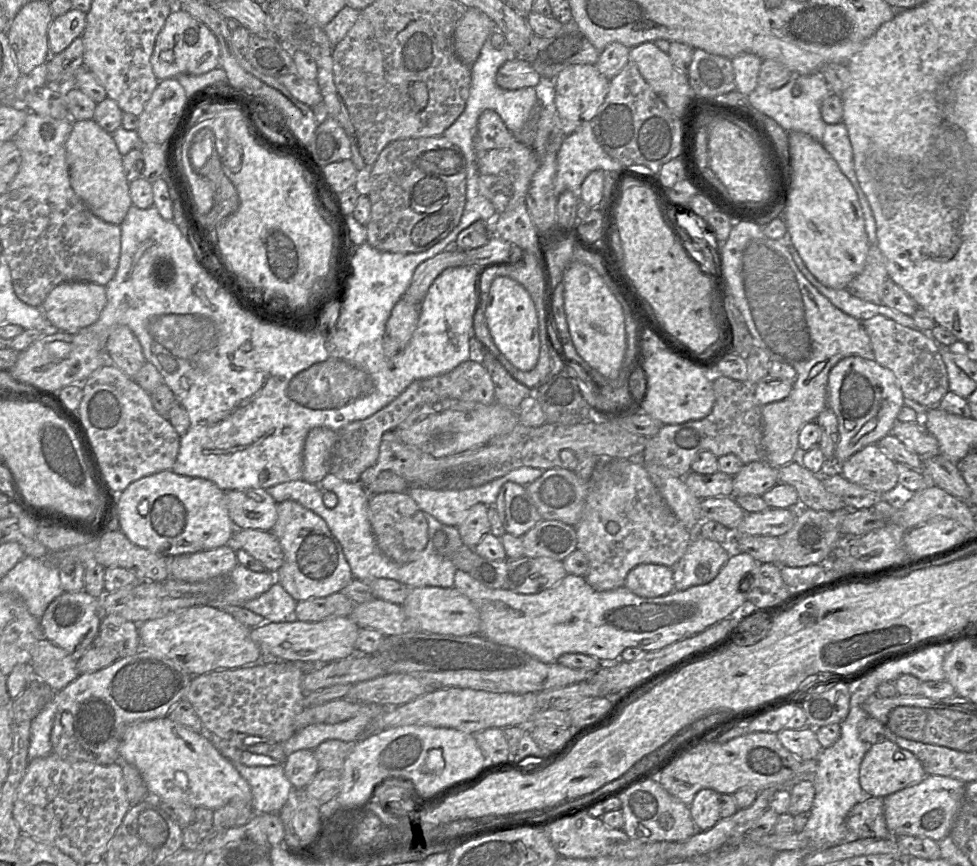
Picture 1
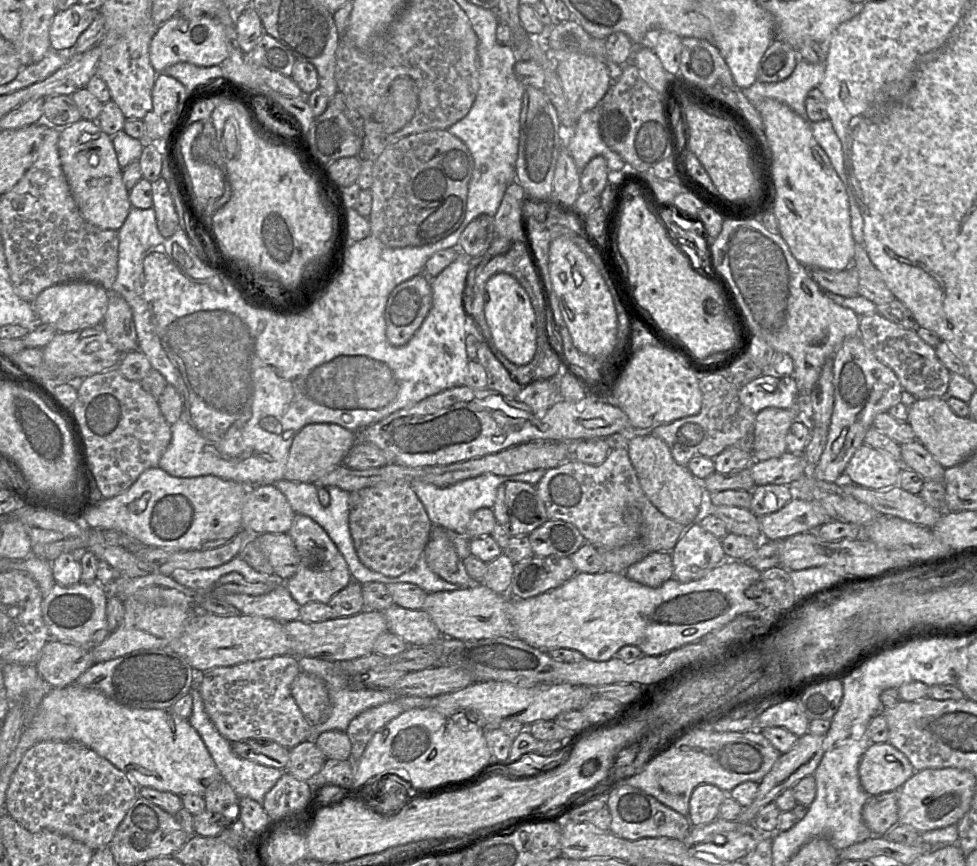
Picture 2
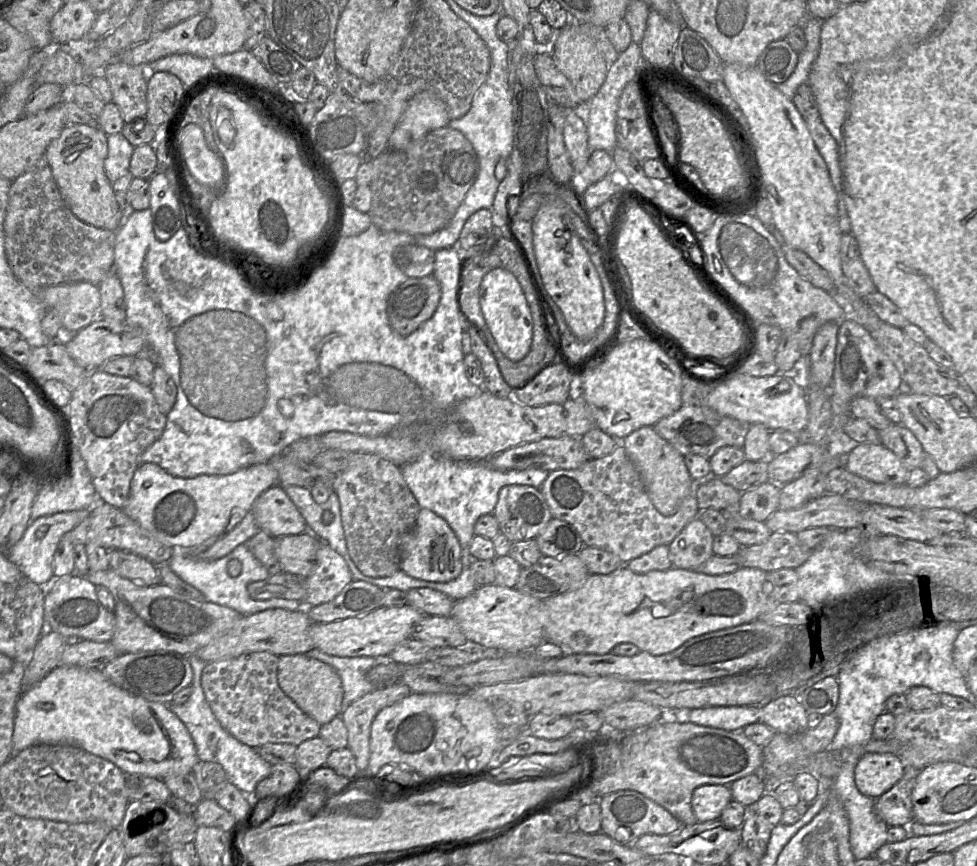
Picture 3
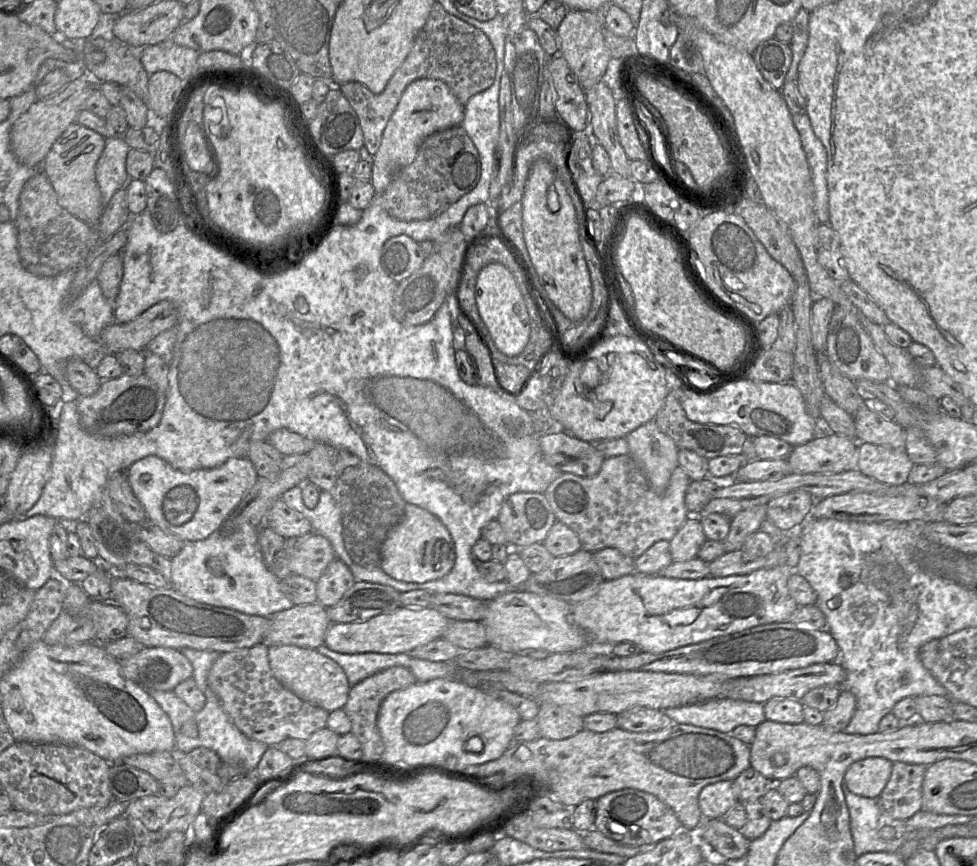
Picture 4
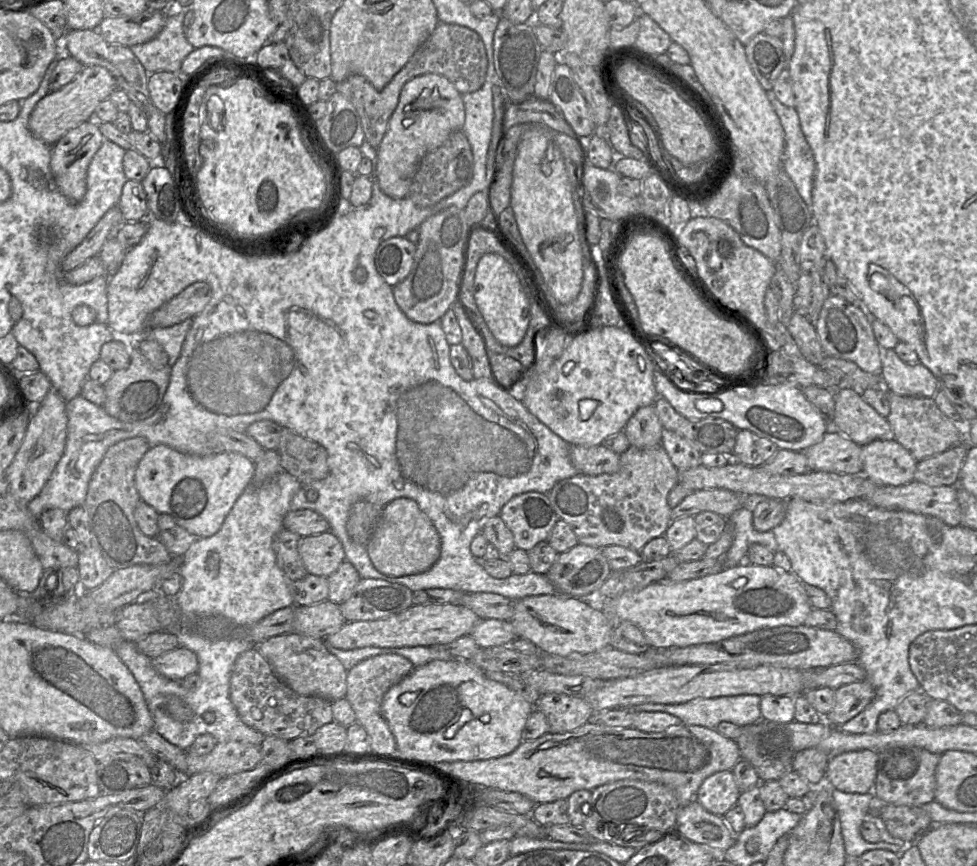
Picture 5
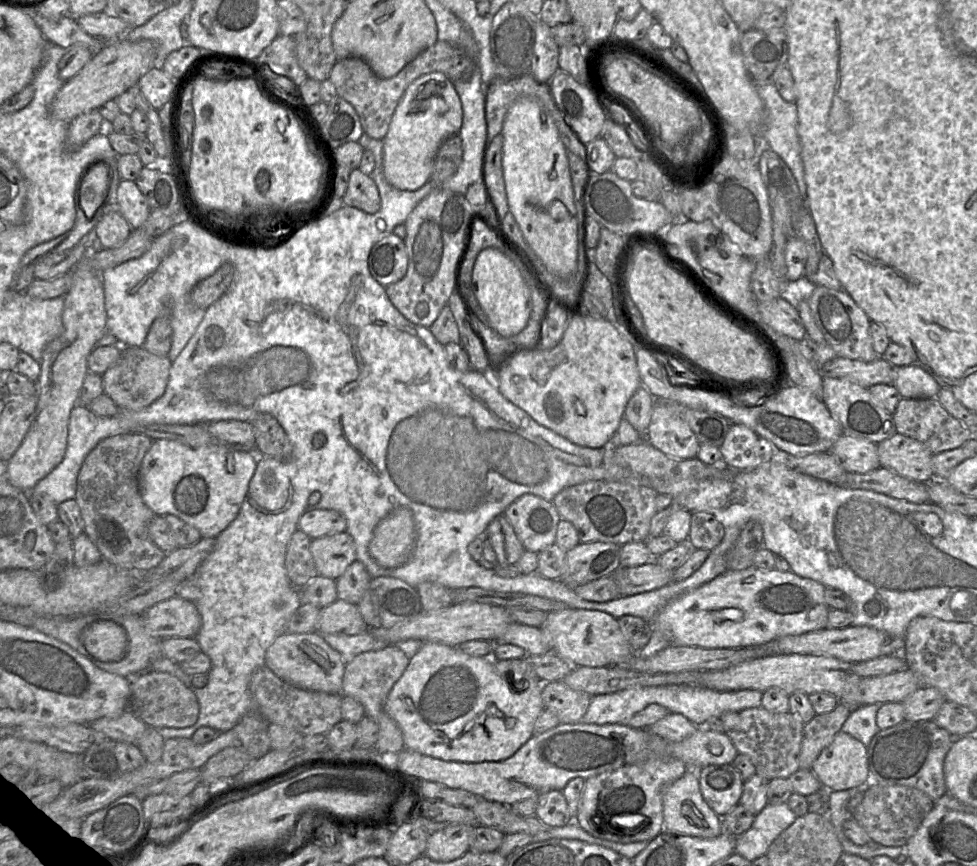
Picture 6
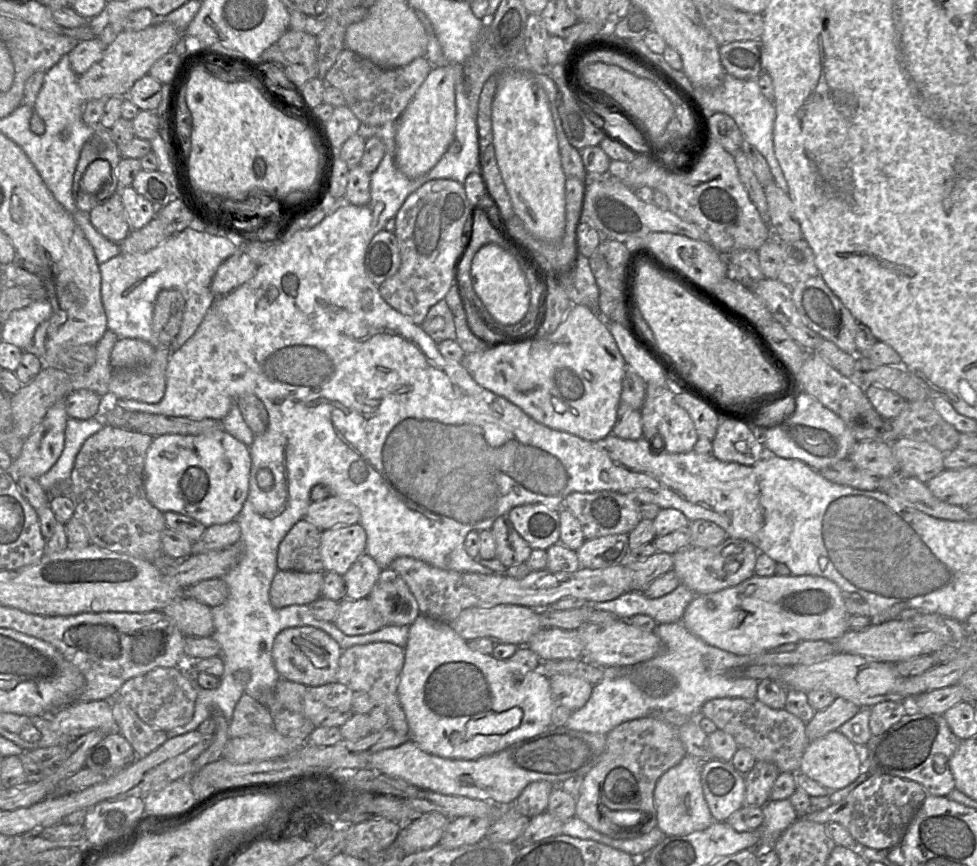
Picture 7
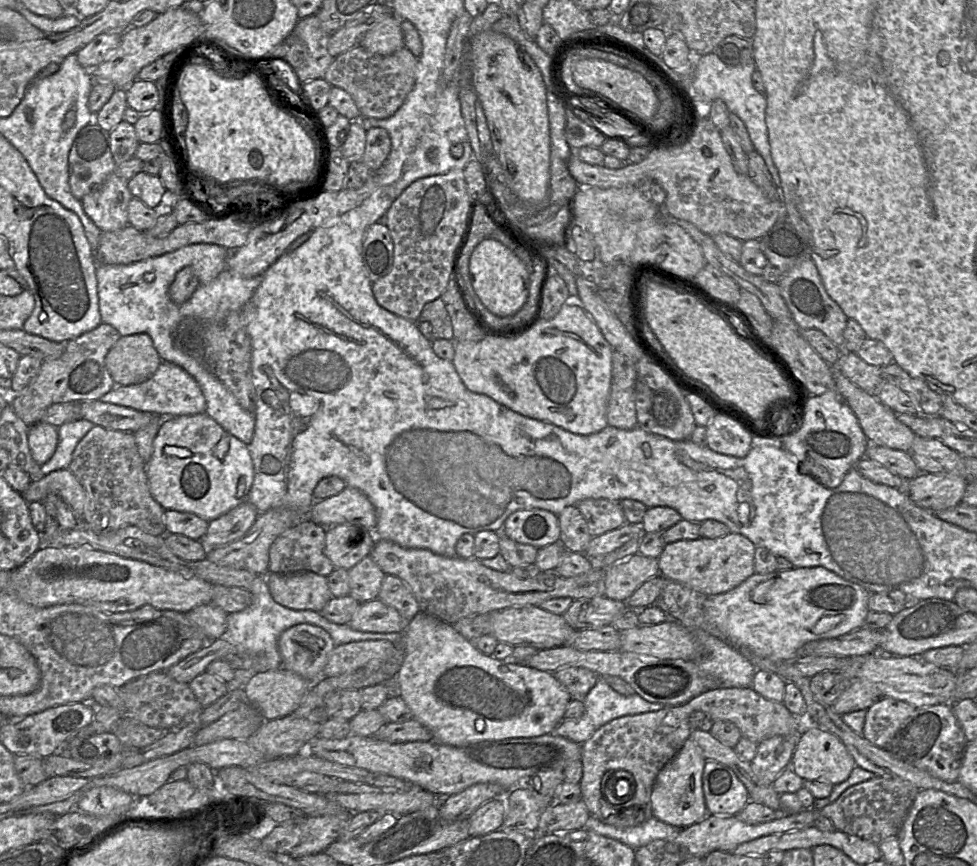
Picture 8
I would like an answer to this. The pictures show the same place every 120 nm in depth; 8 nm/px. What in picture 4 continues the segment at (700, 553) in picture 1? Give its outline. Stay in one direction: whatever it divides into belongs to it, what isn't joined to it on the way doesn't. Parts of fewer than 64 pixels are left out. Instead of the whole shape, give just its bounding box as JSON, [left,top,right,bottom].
[669,515,706,562]

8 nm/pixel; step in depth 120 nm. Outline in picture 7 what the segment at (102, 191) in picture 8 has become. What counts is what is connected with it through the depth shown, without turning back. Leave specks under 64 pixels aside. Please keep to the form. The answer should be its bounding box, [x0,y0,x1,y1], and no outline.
[89,191,132,243]

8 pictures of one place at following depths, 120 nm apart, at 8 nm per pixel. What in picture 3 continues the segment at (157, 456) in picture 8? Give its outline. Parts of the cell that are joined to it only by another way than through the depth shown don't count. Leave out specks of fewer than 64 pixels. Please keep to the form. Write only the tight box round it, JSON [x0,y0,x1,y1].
[122,463,278,550]

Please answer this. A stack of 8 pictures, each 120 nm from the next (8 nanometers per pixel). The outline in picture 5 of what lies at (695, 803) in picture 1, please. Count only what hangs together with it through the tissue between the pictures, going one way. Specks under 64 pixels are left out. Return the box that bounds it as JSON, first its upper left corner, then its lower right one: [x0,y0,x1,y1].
[697,770,741,816]

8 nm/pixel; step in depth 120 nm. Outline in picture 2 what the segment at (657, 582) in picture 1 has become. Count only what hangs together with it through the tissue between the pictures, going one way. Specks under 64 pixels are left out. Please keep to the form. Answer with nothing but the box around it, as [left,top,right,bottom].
[625,552,673,588]

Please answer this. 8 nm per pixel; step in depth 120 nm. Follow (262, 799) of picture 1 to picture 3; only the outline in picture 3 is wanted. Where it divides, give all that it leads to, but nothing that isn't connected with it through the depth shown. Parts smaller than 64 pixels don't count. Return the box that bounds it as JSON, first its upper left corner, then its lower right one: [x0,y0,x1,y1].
[167,654,272,799]

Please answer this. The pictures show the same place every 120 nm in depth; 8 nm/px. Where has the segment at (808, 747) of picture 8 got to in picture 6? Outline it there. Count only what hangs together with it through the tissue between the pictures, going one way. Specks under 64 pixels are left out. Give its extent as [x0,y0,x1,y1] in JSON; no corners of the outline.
[811,731,868,792]

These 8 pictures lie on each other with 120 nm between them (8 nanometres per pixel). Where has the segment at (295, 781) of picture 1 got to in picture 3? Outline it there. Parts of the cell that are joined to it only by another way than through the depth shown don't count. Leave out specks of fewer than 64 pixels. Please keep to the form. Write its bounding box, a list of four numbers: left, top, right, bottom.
[296,737,332,777]

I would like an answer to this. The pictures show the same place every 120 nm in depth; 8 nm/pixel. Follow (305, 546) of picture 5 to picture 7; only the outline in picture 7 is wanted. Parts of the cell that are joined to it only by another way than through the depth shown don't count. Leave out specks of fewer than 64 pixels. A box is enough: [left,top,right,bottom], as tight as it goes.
[320,523,366,576]

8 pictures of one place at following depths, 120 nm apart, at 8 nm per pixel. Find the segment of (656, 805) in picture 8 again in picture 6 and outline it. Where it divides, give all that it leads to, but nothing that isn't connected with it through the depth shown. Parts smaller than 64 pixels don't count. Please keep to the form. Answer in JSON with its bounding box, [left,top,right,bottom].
[662,769,723,838]

